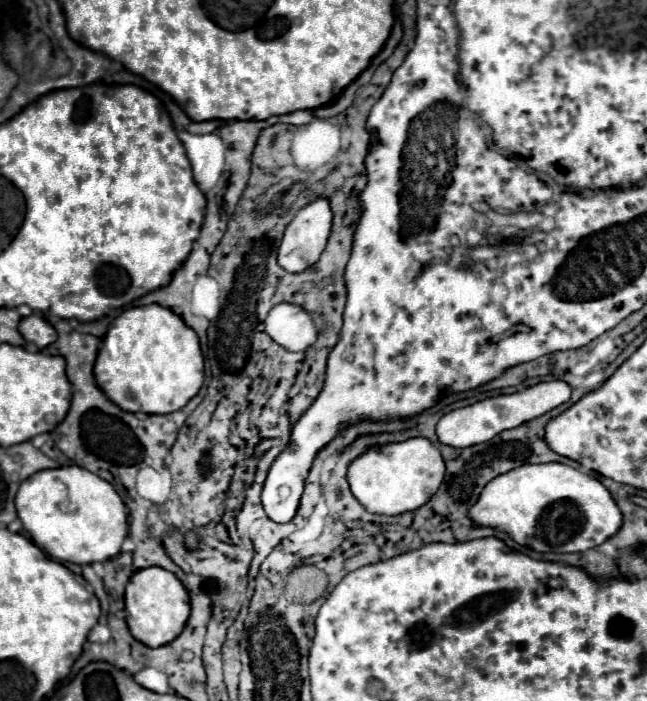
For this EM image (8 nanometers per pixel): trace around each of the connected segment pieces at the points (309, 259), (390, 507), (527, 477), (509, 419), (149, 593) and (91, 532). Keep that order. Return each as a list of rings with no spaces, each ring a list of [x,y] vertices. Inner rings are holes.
[[[317,198],[311,204],[303,206],[285,230],[285,236],[279,246],[279,266],[285,268],[287,272],[303,272],[311,264],[315,264],[327,244],[331,232],[331,220],[333,220],[333,212],[329,206],[329,198]]]
[[[409,438],[399,444],[369,448],[349,468],[349,486],[353,496],[371,514],[397,516],[421,508],[441,486],[445,464],[441,452],[427,438]]]
[[[549,462],[525,464],[491,480],[471,508],[471,520],[499,528],[517,544],[537,552],[583,552],[615,536],[623,524],[623,514],[595,476]]]
[[[563,380],[541,382],[537,386],[523,390],[523,392],[501,394],[501,396],[487,398],[487,400],[481,400],[471,406],[465,406],[465,408],[445,414],[437,424],[437,436],[439,436],[441,444],[453,446],[453,448],[467,448],[467,446],[475,446],[481,442],[489,442],[499,432],[517,428],[533,418],[539,418],[541,414],[557,408],[559,404],[567,402],[569,398],[571,398],[571,386],[567,382],[563,382]]]
[[[159,566],[137,570],[131,576],[125,590],[124,602],[128,614],[126,622],[133,638],[137,638],[149,648],[159,648],[175,640],[175,636],[183,632],[185,622],[189,618],[189,594],[185,586],[173,572],[163,570]]]
[[[79,466],[41,470],[41,472],[29,476],[19,486],[19,492],[15,496],[15,508],[17,508],[19,520],[23,522],[23,528],[29,532],[31,540],[41,550],[45,550],[49,556],[59,558],[61,562],[75,562],[75,564],[105,562],[121,552],[121,544],[129,532],[127,506],[123,504],[121,496],[115,492],[115,488],[107,480],[103,480]]]

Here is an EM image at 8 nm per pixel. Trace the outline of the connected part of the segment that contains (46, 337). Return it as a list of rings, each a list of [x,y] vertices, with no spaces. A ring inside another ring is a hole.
[[[31,314],[21,320],[19,332],[27,342],[33,342],[37,348],[45,348],[57,340],[55,328],[41,316],[41,314]]]

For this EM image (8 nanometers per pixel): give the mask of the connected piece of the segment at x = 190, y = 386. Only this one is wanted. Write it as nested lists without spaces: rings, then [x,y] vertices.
[[[159,304],[135,306],[119,314],[101,344],[95,378],[107,398],[127,412],[169,414],[183,408],[203,386],[199,338],[181,316]]]

